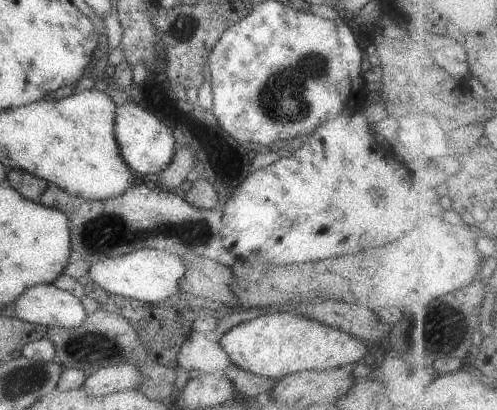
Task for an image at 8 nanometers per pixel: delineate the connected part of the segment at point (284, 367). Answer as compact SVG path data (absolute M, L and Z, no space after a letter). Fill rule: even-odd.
M288 312L269 313L233 326L216 341L231 365L276 382L290 374L351 366L366 354L365 342L346 332Z

